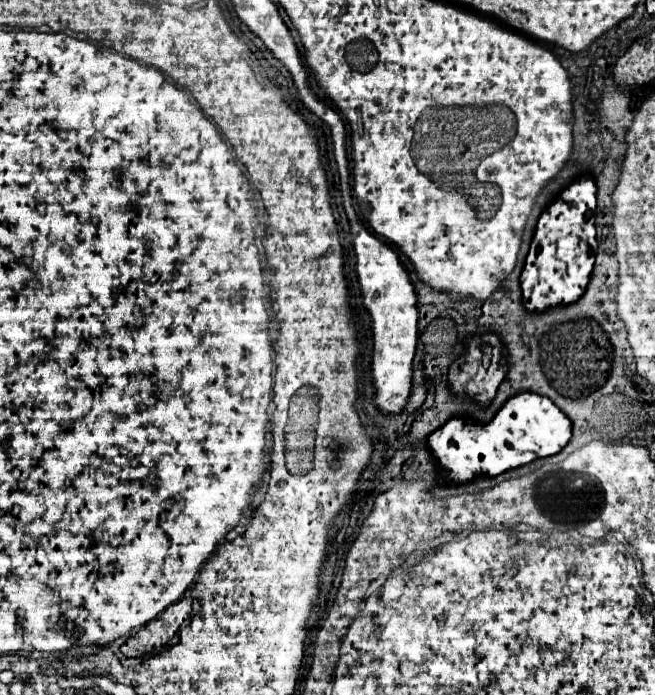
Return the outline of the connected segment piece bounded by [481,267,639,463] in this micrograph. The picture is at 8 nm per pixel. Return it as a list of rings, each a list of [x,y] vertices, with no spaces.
[[[517,267],[497,291],[483,303],[481,331],[495,329],[499,331],[503,343],[509,349],[509,373],[499,385],[495,399],[485,407],[491,413],[507,401],[511,393],[519,389],[533,389],[539,395],[549,397],[573,423],[573,435],[565,449],[555,457],[549,457],[541,463],[557,463],[565,459],[571,451],[581,445],[597,439],[597,431],[587,431],[591,419],[591,407],[603,395],[623,393],[639,399],[639,387],[635,387],[635,367],[629,359],[611,359],[611,333],[601,331],[601,303],[571,303],[563,307],[547,309],[547,313],[527,311],[521,301],[521,287],[517,283]]]

